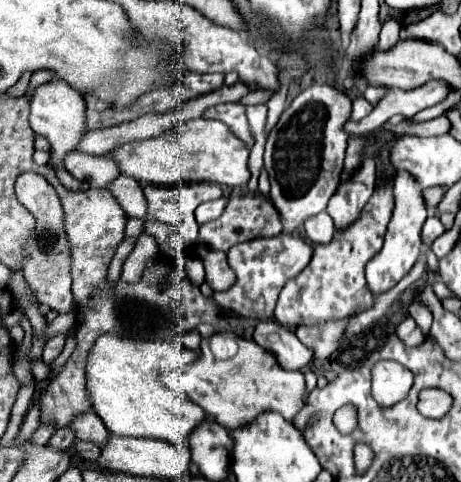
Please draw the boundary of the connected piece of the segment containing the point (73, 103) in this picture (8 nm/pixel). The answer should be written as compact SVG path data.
M54 79L34 91L34 97L30 101L30 127L36 135L42 135L52 145L52 161L54 167L60 167L64 161L64 155L72 149L76 149L82 135L88 131L86 127L86 103L84 95L76 89L72 89L66 81Z

